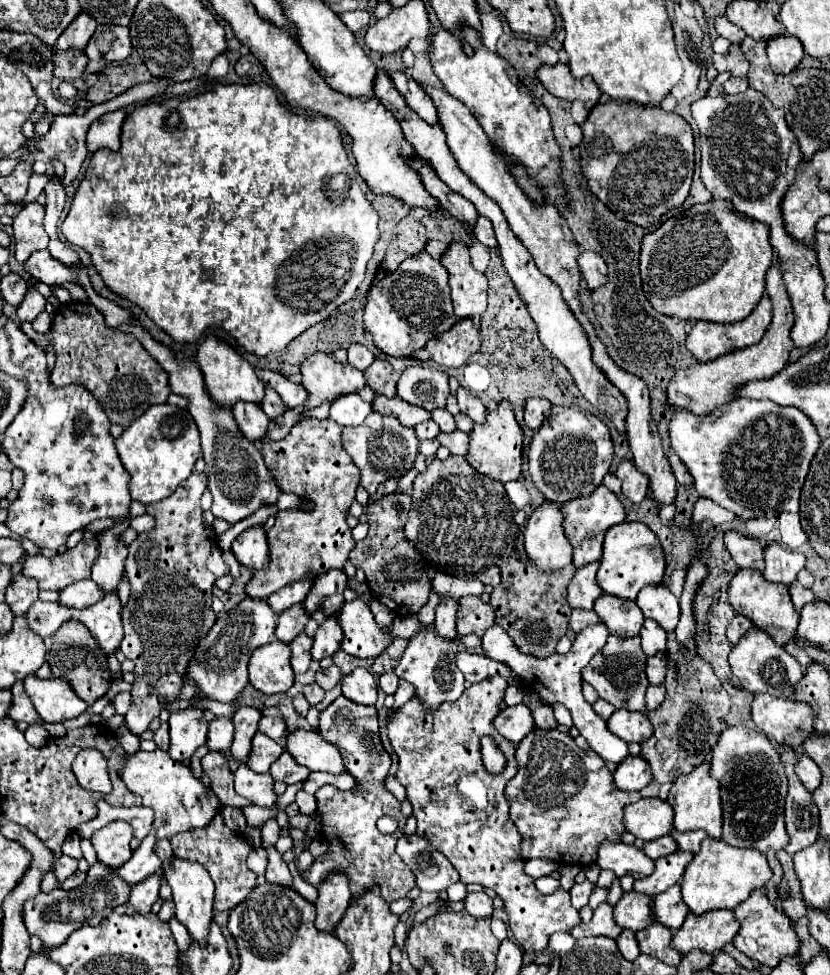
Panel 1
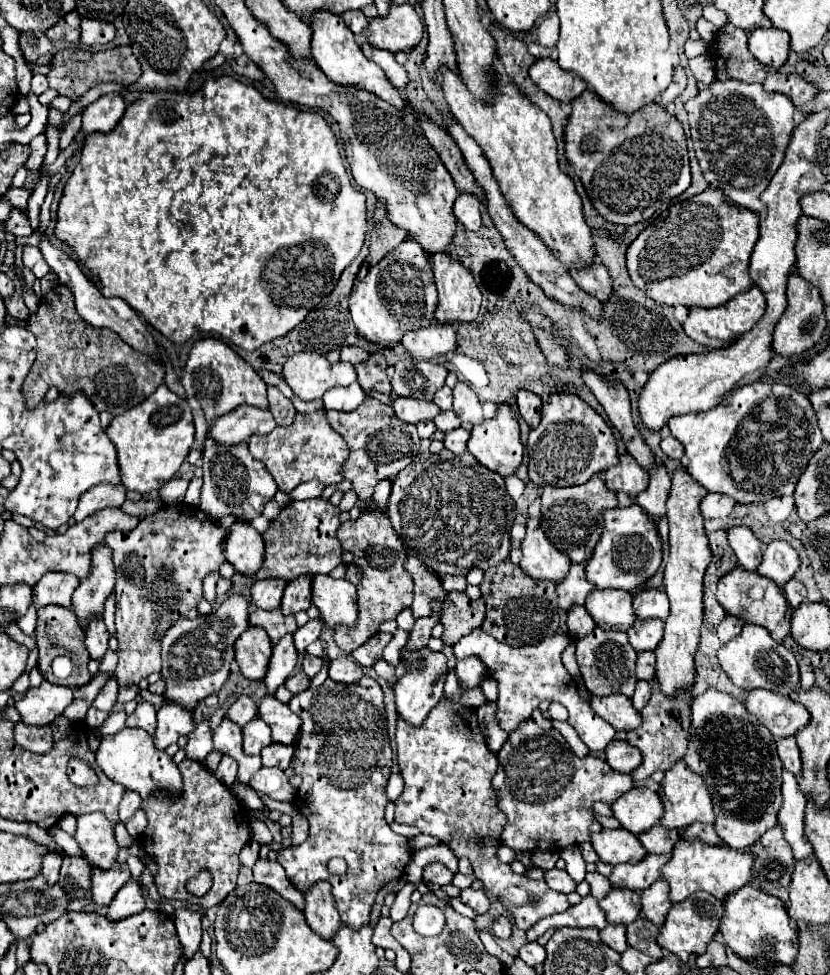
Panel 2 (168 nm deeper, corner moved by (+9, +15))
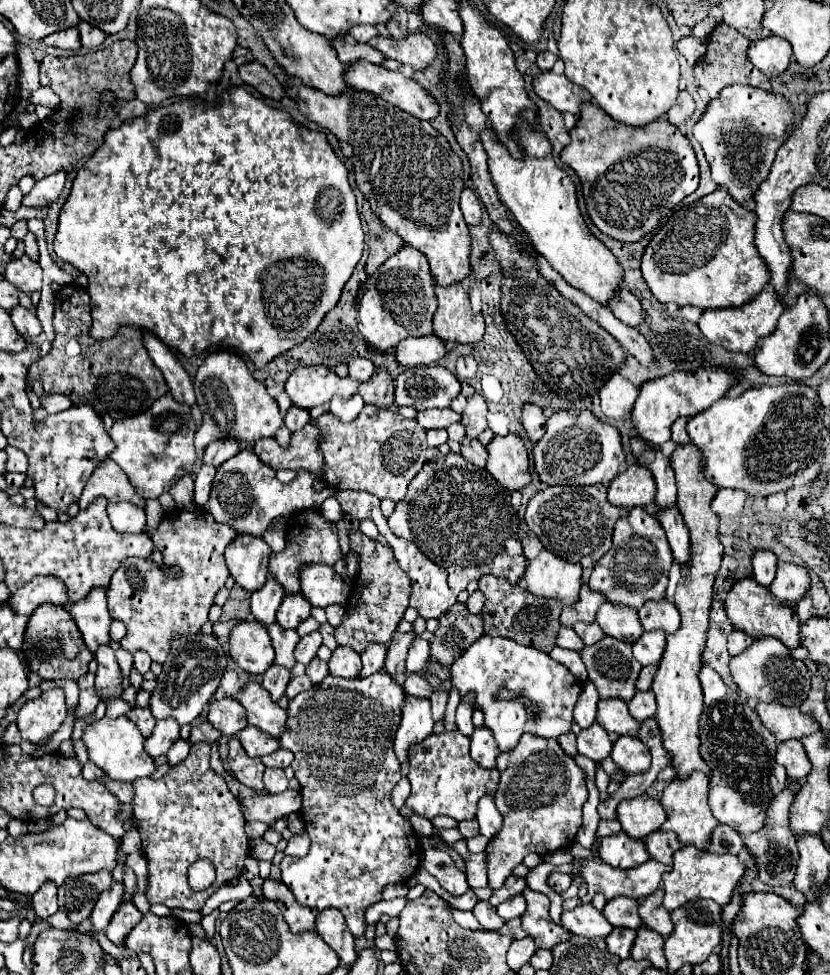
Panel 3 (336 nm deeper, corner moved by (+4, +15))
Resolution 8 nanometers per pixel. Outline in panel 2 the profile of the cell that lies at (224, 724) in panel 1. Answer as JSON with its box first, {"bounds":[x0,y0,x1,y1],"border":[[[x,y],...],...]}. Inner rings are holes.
{"bounds":[184,721,214,761],"border":[[[208,721],[196,725],[196,729],[188,735],[188,743],[184,745],[186,757],[194,761],[204,761],[204,757],[214,749],[212,745],[212,735],[208,729]]]}

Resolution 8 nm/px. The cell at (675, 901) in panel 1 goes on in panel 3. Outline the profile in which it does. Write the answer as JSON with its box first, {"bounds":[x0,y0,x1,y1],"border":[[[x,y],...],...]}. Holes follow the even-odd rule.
{"bounds":[639,889,673,937],"border":[[[657,889],[651,893],[651,897],[645,897],[639,905],[639,917],[643,919],[643,925],[657,931],[659,935],[667,937],[673,931],[673,921],[669,917],[669,911],[663,907],[663,889]]]}

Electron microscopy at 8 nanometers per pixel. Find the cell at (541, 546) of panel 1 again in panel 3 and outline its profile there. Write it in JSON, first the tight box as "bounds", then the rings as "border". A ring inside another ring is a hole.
{"bounds":[523,549,581,605],"border":[[[541,549],[535,559],[527,561],[523,587],[539,597],[555,597],[565,605],[577,601],[581,587],[581,565],[569,563],[555,553]]]}

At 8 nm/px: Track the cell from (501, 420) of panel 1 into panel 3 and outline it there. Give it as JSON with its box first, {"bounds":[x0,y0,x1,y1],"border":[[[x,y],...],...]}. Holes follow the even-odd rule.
{"bounds":[487,435,529,491],"border":[[[495,435],[487,445],[487,471],[509,491],[523,489],[529,481],[529,455],[519,435]]]}

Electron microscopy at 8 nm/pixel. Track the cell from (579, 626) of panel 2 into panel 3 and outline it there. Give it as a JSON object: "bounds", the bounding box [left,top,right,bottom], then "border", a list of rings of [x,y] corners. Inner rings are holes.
{"bounds":[573,621,605,645],"border":[[[579,621],[577,625],[573,625],[573,629],[575,629],[575,633],[583,639],[585,645],[593,645],[595,641],[599,641],[599,639],[605,635],[595,621],[593,621],[593,623],[583,623],[583,621]]]}

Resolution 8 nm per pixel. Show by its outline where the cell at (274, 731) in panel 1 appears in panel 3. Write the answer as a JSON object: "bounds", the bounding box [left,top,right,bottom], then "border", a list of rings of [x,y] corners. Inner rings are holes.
{"bounds":[209,699,247,737],"border":[[[221,699],[209,707],[209,723],[215,725],[223,737],[233,737],[247,727],[247,711],[235,699]]]}

